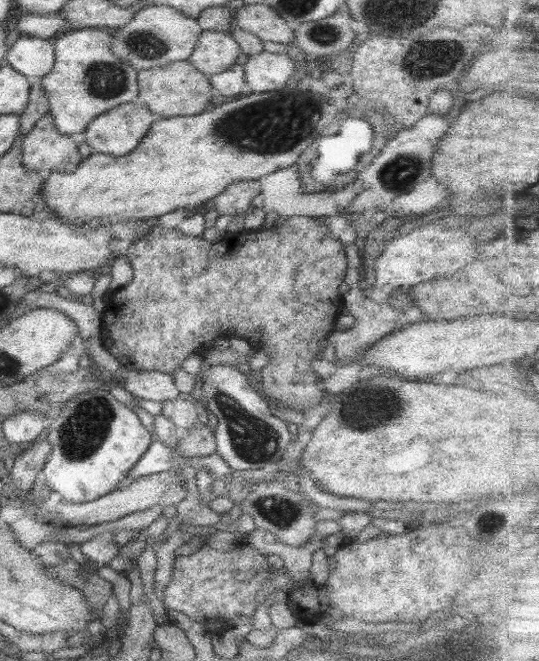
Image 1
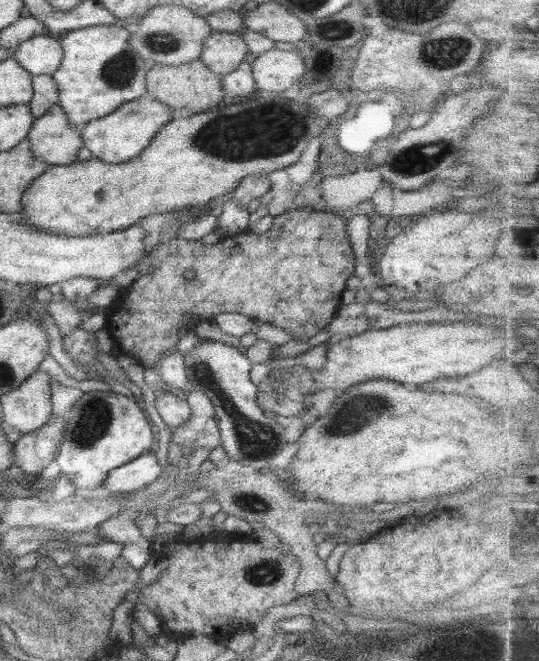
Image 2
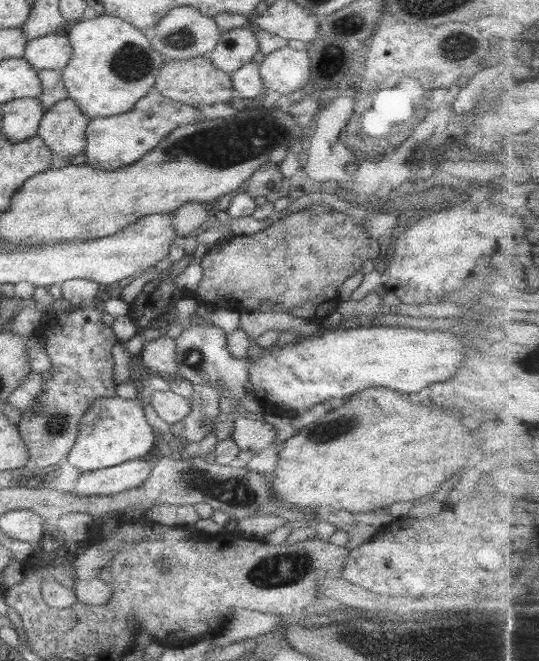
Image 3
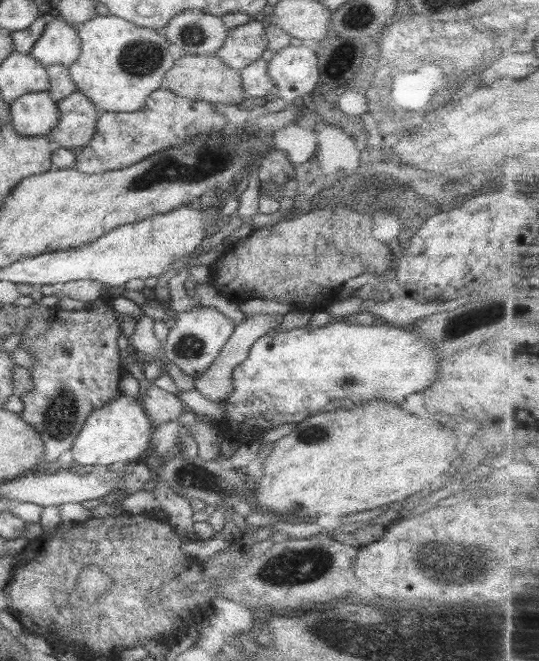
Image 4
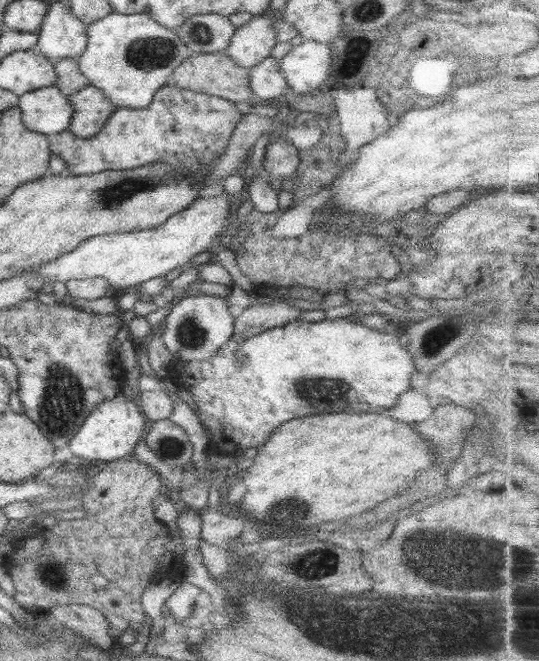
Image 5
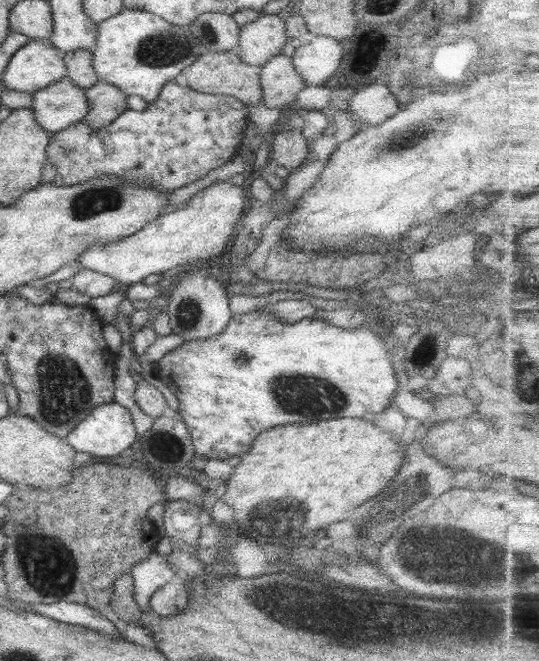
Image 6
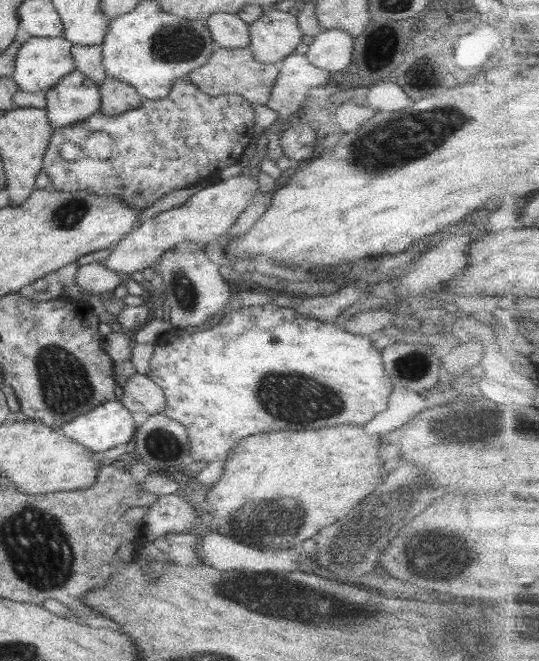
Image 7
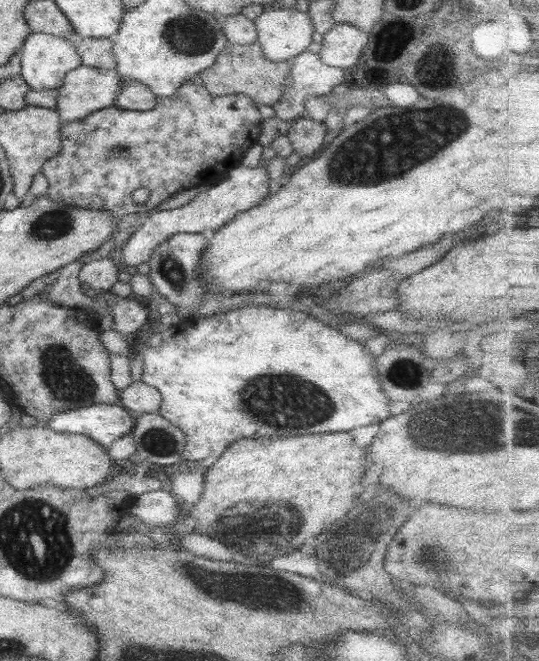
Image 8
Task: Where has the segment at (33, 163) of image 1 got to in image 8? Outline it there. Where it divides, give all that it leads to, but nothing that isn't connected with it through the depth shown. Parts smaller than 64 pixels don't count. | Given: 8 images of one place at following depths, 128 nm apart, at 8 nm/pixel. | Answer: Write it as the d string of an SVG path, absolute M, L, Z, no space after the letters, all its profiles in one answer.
M121 79L120 95L116 97L114 106L122 110L150 111L156 105L156 96L141 82L134 79Z

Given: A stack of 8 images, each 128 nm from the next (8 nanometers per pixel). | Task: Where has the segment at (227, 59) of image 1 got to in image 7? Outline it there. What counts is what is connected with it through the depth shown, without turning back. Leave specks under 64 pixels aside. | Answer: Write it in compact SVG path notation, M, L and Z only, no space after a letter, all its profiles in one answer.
M276 8L265 9L264 13L248 26L248 32L248 47L254 60L277 65L296 51L303 36L296 17Z

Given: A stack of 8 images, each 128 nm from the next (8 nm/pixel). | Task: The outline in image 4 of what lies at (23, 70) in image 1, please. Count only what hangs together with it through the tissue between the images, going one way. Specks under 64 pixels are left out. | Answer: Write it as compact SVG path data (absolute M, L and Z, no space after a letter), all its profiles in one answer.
M52 13L42 36L32 46L28 56L38 60L42 67L62 64L70 67L80 57L80 40L73 26Z

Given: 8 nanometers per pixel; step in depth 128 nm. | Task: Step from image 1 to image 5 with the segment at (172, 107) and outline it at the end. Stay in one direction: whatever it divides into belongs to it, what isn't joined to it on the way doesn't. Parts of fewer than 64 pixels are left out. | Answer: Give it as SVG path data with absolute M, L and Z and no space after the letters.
M225 52L218 53L198 53L191 56L180 64L172 72L171 76L176 81L176 87L190 92L202 93L208 96L218 96L229 102L248 102L252 101L255 96L250 90L250 79L248 69L242 68L234 64L234 60L230 59Z

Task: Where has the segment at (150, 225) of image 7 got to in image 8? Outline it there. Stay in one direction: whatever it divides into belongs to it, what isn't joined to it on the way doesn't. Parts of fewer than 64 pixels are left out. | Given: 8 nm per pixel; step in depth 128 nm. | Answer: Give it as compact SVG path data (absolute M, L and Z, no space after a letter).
M264 165L258 166L258 168L238 166L231 169L225 180L222 180L205 192L197 194L181 207L154 212L144 224L140 224L135 229L127 243L120 249L120 252L116 253L117 263L120 268L124 269L127 265L138 266L143 262L147 262L154 248L173 234L198 234L204 232L204 230L216 232L236 215L246 212L249 208L264 200L264 197L267 196L268 187L268 172L266 172Z

